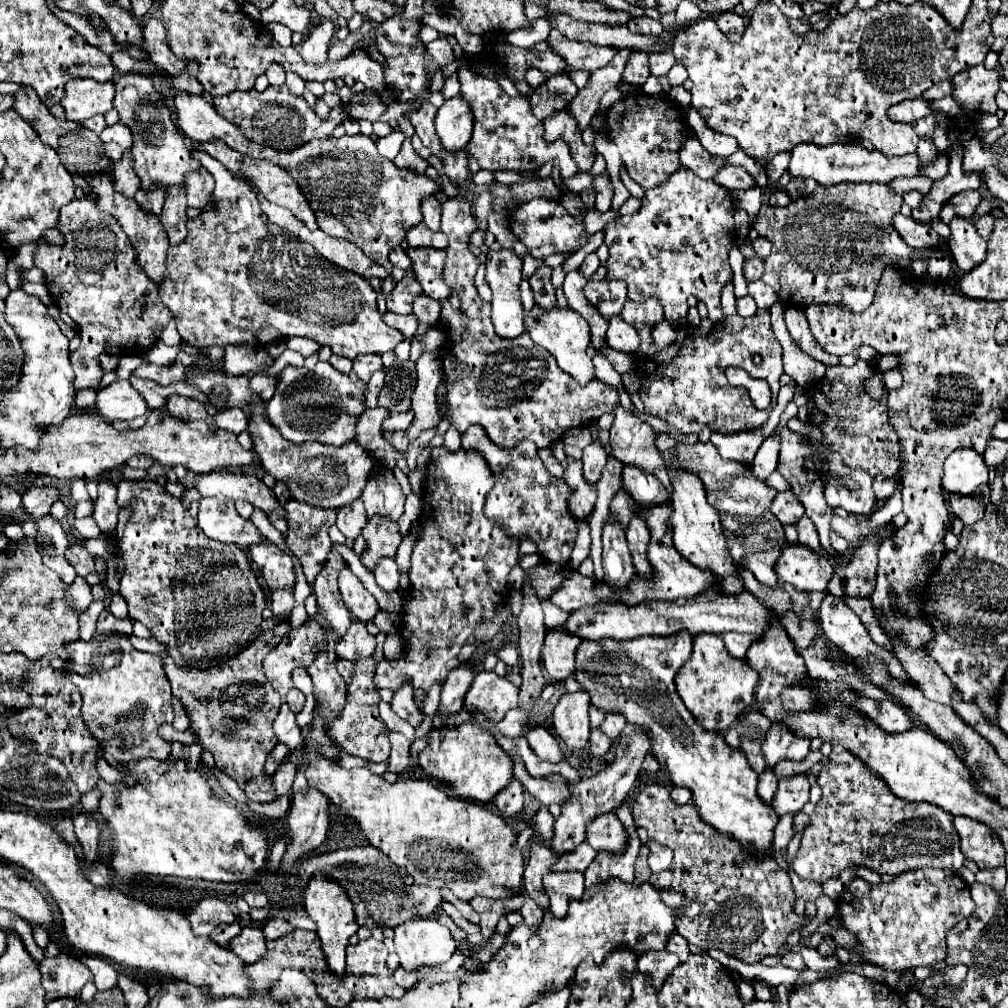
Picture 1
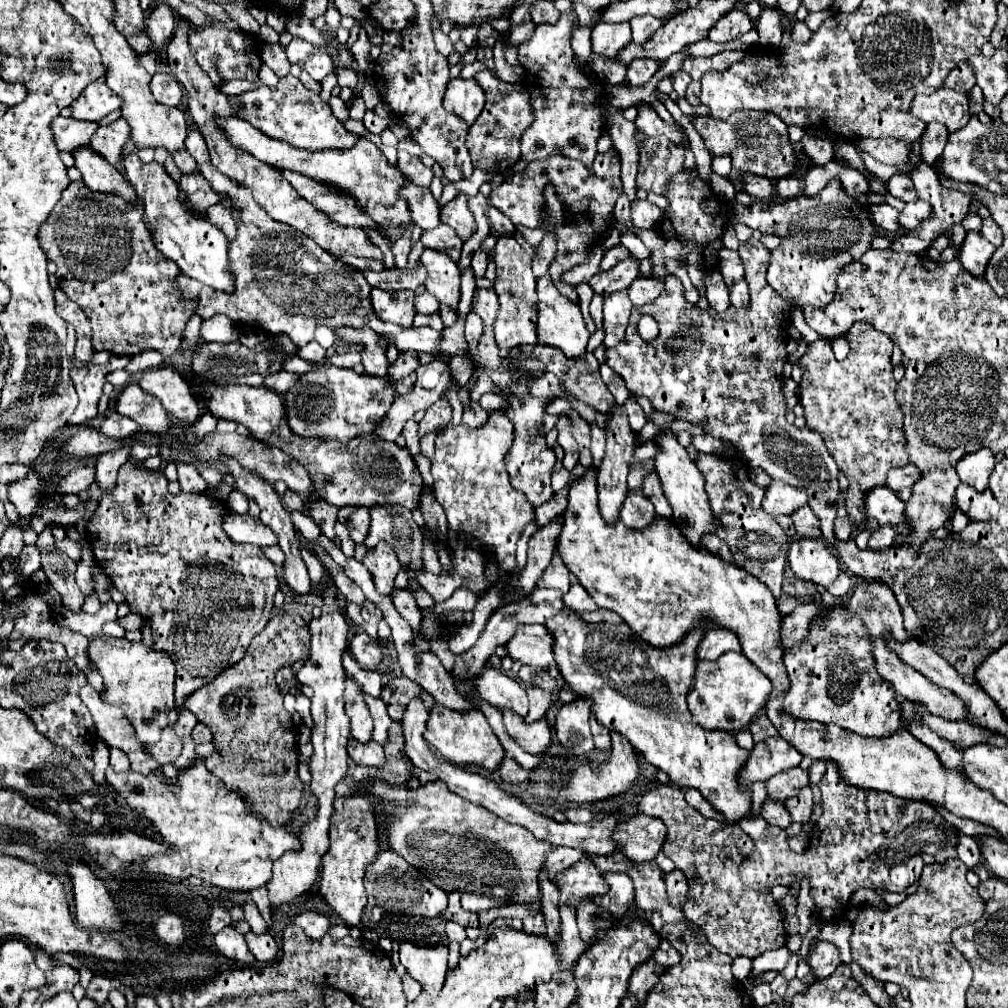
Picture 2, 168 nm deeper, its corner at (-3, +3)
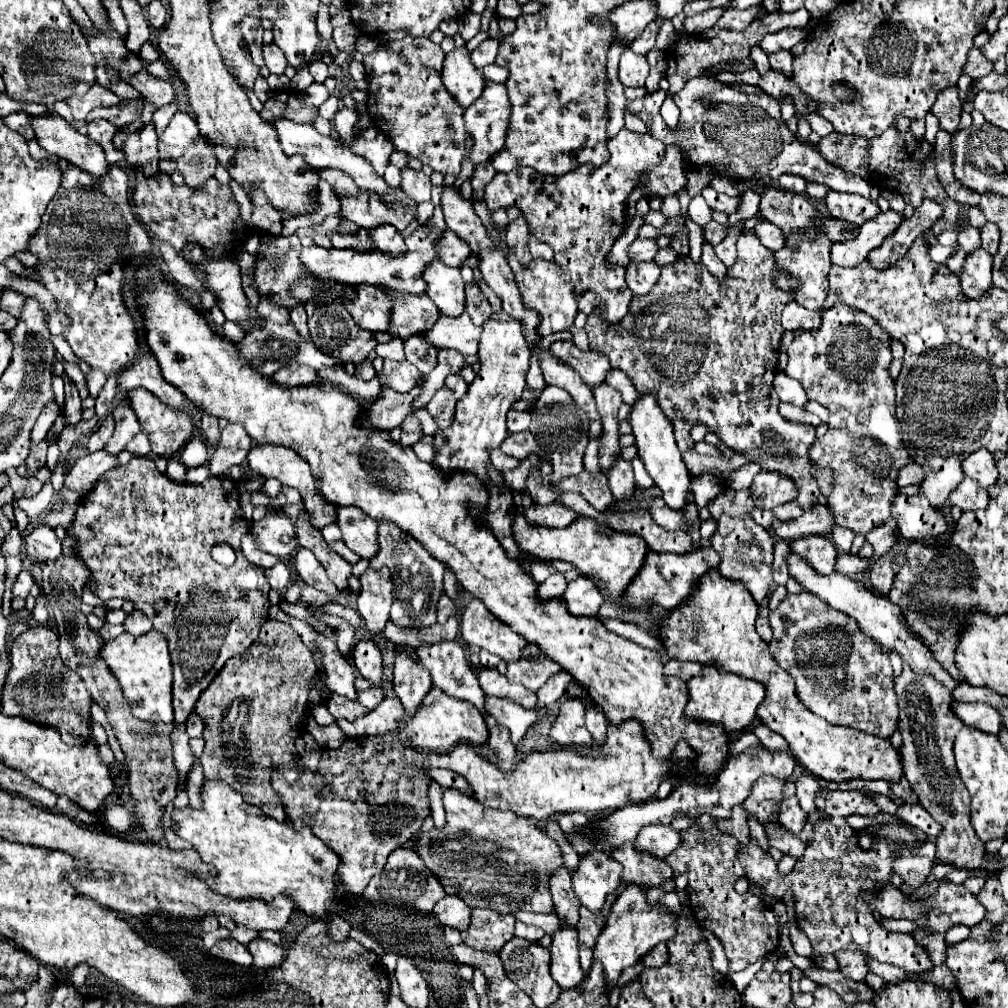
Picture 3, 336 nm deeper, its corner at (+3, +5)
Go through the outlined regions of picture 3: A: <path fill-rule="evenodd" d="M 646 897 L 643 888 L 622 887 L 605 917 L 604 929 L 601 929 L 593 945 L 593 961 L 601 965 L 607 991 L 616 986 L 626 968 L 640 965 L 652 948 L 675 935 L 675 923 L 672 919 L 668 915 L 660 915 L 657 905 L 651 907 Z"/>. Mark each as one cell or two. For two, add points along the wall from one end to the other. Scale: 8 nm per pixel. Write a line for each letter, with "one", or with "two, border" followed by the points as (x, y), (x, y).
A: one

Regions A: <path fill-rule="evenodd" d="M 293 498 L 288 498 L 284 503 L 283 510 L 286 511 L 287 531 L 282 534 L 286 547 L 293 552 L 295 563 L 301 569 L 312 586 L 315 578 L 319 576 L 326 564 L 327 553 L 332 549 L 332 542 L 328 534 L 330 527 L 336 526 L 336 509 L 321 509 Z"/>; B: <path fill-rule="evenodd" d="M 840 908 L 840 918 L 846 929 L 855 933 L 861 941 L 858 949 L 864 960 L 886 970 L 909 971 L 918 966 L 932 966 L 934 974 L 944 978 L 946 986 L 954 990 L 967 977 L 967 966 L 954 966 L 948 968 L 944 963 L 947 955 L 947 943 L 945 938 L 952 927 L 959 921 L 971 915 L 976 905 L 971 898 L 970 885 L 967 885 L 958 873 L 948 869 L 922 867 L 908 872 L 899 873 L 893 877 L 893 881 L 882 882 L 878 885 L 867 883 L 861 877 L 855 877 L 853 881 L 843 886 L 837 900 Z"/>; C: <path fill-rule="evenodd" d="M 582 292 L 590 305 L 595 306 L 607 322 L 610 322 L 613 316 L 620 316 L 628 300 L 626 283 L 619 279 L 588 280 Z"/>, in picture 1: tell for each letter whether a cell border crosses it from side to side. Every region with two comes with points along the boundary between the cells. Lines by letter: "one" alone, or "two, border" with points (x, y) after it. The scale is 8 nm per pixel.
A: one
B: one
C: one

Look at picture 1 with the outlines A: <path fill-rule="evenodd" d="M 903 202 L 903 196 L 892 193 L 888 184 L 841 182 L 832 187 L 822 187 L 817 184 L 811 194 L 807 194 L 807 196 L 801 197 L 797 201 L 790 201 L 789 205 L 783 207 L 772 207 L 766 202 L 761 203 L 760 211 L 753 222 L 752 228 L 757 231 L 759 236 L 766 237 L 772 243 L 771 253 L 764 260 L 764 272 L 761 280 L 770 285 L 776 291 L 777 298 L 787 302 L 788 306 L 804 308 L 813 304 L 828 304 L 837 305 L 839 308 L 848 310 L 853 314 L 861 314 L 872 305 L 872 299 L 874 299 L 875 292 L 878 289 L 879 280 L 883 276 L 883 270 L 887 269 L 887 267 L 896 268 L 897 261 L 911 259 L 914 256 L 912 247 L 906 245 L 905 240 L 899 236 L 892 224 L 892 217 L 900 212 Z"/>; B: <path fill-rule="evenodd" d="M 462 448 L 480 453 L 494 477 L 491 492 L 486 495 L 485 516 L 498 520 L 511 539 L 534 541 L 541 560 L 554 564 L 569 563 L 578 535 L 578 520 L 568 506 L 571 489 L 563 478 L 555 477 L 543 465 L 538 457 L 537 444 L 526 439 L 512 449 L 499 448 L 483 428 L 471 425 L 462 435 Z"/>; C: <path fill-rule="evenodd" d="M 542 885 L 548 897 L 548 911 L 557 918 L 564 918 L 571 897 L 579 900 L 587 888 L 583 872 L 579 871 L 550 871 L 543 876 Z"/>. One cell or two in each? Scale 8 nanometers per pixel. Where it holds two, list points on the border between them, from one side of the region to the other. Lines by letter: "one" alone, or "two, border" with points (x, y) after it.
A: one
B: one
C: one

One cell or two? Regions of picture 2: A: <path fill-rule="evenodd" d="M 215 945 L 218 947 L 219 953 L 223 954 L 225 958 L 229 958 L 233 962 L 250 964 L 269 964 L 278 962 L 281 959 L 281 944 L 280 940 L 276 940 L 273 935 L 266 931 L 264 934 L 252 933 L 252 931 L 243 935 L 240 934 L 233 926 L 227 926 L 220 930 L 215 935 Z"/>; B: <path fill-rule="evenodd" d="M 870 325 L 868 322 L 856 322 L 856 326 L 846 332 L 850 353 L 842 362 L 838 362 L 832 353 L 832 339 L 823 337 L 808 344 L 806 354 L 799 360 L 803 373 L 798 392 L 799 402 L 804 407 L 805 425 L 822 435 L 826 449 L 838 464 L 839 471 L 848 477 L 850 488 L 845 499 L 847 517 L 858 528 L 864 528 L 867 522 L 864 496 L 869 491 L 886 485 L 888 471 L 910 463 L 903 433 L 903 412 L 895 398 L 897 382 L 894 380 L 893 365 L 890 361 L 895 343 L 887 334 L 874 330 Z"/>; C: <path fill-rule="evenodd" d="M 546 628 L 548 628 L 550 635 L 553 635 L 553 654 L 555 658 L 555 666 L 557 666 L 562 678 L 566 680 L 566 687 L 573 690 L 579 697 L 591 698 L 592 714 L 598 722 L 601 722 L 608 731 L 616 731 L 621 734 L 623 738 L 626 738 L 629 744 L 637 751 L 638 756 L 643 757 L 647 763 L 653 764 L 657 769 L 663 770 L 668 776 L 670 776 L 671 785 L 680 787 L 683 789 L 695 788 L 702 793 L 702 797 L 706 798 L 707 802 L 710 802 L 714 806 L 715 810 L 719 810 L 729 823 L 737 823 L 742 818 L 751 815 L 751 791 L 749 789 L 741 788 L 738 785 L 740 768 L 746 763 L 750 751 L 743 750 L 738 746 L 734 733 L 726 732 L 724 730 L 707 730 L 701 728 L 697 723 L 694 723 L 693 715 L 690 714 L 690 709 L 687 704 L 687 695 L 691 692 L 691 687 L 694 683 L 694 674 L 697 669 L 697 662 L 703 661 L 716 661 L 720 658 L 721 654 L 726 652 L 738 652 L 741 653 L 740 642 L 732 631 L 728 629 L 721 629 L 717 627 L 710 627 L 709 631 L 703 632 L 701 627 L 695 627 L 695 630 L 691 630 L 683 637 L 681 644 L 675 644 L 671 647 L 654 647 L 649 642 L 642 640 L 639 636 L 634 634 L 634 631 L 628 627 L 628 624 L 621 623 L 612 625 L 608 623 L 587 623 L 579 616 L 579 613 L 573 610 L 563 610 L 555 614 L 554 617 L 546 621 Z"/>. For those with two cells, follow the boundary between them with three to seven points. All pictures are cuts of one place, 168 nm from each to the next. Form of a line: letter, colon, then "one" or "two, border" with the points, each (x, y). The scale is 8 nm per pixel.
A: two, border (245, 935), (246, 945), (257, 962)
B: one
C: two, border (705, 632), (696, 648), (697, 661)

